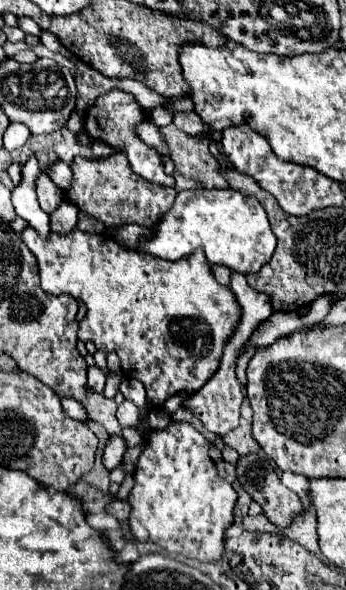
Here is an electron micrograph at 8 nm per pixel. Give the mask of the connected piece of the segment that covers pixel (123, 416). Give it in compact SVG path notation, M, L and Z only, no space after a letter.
M125 400L125 402L119 406L119 410L117 410L117 420L119 420L119 424L121 424L123 428L127 428L127 426L139 428L139 424L141 424L141 410L139 410L133 402Z

